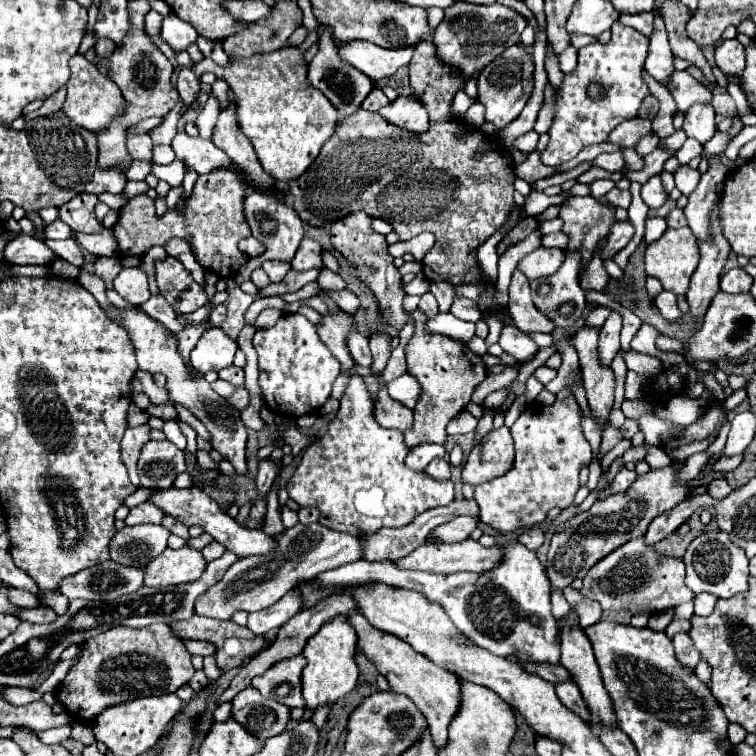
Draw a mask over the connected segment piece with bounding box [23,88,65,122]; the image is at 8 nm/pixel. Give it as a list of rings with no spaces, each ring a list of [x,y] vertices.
[[[59,88],[53,96],[47,96],[47,98],[45,98],[45,102],[43,102],[43,106],[41,106],[39,110],[35,110],[35,112],[31,112],[31,114],[25,114],[23,120],[29,122],[29,120],[33,120],[33,118],[39,118],[39,116],[47,116],[47,114],[59,112],[61,106],[63,106],[63,100],[65,100],[65,88]]]

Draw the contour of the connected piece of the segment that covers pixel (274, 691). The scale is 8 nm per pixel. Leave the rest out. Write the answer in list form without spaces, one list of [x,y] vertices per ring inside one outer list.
[[[303,656],[281,660],[273,664],[265,674],[255,676],[251,680],[251,686],[257,688],[265,698],[277,700],[279,704],[285,704],[289,708],[303,706],[303,696],[301,696],[303,666],[305,666]]]

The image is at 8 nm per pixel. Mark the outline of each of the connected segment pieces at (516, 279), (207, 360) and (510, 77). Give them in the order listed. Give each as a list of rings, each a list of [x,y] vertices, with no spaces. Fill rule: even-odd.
[[[515,270],[509,286],[507,312],[511,316],[513,326],[517,326],[521,332],[553,332],[551,320],[543,316],[537,308],[533,308],[529,280],[519,270]]]
[[[211,328],[199,338],[197,346],[193,348],[191,366],[203,374],[209,370],[219,372],[221,368],[233,364],[235,350],[237,350],[235,340],[225,336],[225,332],[221,332],[219,328]]]
[[[511,46],[493,64],[487,64],[477,76],[477,102],[485,106],[485,122],[491,122],[497,130],[503,130],[525,108],[533,92],[533,58],[529,52]]]

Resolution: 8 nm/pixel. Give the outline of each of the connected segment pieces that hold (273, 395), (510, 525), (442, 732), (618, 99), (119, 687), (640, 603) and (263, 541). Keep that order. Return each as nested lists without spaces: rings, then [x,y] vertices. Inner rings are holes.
[[[283,314],[275,326],[255,332],[253,346],[259,354],[259,388],[263,402],[275,414],[285,418],[315,414],[331,396],[331,386],[339,376],[339,362],[325,344],[321,344],[315,324],[305,316]]]
[[[561,390],[555,404],[541,406],[539,402],[529,404],[515,422],[515,462],[513,468],[499,476],[497,482],[487,482],[475,488],[475,500],[481,508],[479,520],[495,530],[515,532],[523,528],[531,528],[541,524],[547,518],[547,512],[555,506],[567,508],[573,504],[575,494],[579,490],[579,470],[581,466],[591,462],[591,448],[581,432],[581,410],[573,400],[569,390]]]
[[[361,612],[351,614],[347,620],[357,632],[357,652],[365,654],[375,664],[379,674],[383,674],[387,682],[391,684],[393,692],[405,694],[407,698],[415,702],[415,706],[427,718],[435,746],[441,748],[447,742],[447,726],[453,718],[453,712],[457,712],[459,708],[459,678],[453,672],[445,672],[445,668],[433,664],[429,658],[415,652],[401,638],[371,626],[369,620]]]
[[[619,22],[611,26],[611,32],[613,36],[609,44],[597,42],[579,50],[577,68],[563,78],[563,88],[559,94],[555,94],[555,118],[549,128],[551,140],[547,150],[541,152],[541,160],[547,166],[559,166],[563,162],[569,162],[589,144],[607,142],[609,132],[617,124],[637,116],[641,100],[649,94],[647,84],[641,80],[643,62],[649,52],[649,38],[629,26],[621,26]],[[591,82],[599,82],[607,90],[607,96],[603,100],[595,102],[587,98],[585,90]]]
[[[151,624],[149,628],[117,626],[97,638],[85,640],[79,648],[81,656],[57,688],[57,700],[75,720],[83,720],[85,724],[91,724],[91,720],[111,704],[139,696],[171,694],[179,686],[187,684],[195,674],[191,654],[163,624]]]
[[[645,536],[629,540],[621,548],[615,548],[597,562],[583,578],[581,596],[597,600],[603,610],[631,610],[633,616],[639,614],[659,614],[661,610],[675,608],[679,604],[691,602],[693,592],[685,586],[685,564],[681,558],[665,556],[655,550],[655,546],[645,542]]]
[[[193,486],[191,490],[179,490],[179,488],[169,488],[169,490],[151,490],[149,496],[151,504],[157,504],[157,508],[161,508],[167,516],[177,518],[179,522],[183,522],[185,526],[193,526],[199,524],[205,528],[207,534],[213,536],[213,540],[217,540],[219,544],[223,544],[229,552],[235,552],[239,558],[247,558],[247,556],[261,556],[261,554],[269,554],[273,552],[273,548],[277,548],[277,542],[269,536],[265,536],[261,530],[249,530],[245,526],[239,526],[231,516],[223,514],[219,510],[219,504],[209,498],[201,488]]]

